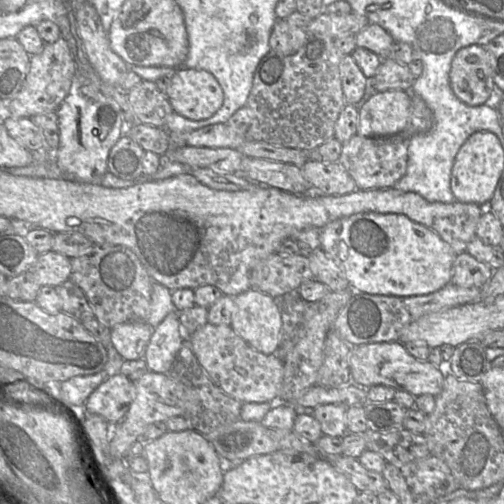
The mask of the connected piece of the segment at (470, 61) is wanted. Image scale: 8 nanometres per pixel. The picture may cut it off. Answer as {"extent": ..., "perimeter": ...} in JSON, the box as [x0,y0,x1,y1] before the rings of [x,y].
{"extent":[450,45,494,106],"perimeter":[[[481,45],[460,49],[453,57],[450,85],[459,100],[469,106],[486,104],[494,90],[490,58]]]}

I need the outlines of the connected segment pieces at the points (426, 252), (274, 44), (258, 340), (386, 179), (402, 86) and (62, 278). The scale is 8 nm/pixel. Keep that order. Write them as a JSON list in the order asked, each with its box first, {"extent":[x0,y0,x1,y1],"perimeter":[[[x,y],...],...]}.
[{"extent":[320,212,456,297],"perimeter":[[[366,212],[321,228],[320,248],[343,270],[355,292],[408,297],[440,290],[452,278],[456,253],[440,236],[403,214]]]},{"extent":[269,19,307,55],"perimeter":[[[278,19],[270,34],[269,46],[279,55],[292,55],[302,47],[307,35],[305,28],[290,24],[286,19]]]},{"extent":[230,289,282,354],"perimeter":[[[249,289],[234,300],[230,326],[248,345],[265,354],[276,354],[280,344],[282,319],[275,298],[256,289]]]},{"extent":[338,134,409,190],"perimeter":[[[357,134],[343,143],[338,162],[353,178],[358,190],[392,188],[406,173],[409,140],[402,135],[363,137]]]},{"extent":[373,60,415,92],"perimeter":[[[382,60],[373,76],[373,88],[377,92],[389,90],[411,90],[415,78],[407,65],[393,60]]]},{"extent":[31,251,71,287],"perimeter":[[[48,251],[38,255],[31,271],[41,286],[56,287],[69,280],[71,262],[61,253]]]}]

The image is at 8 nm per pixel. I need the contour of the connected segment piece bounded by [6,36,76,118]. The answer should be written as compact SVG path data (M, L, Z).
M61 36L54 43L45 44L38 54L30 57L29 71L17 95L6 102L9 116L31 118L38 114L55 112L68 95L75 74L75 61L66 40Z

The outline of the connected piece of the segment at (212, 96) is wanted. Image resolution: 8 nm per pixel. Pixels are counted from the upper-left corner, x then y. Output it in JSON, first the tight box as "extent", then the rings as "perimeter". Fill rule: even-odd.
{"extent":[167,67,223,120],"perimeter":[[[181,67],[170,77],[172,82],[167,97],[175,113],[191,120],[204,120],[215,114],[222,106],[223,90],[210,72]]]}

